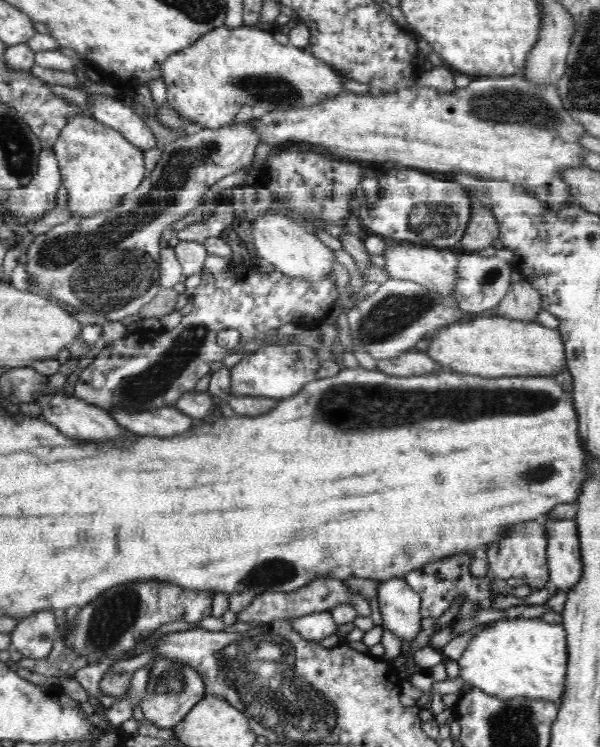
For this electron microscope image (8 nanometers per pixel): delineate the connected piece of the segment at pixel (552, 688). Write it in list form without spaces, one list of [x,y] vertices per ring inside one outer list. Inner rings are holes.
[[[500,620],[492,628],[480,630],[468,644],[468,648],[457,660],[460,675],[466,685],[472,688],[482,689],[484,693],[492,694],[502,701],[510,698],[543,698],[550,702],[556,702],[560,706],[562,694],[565,692],[565,674],[568,666],[568,649],[565,628],[560,624],[548,623],[540,620]]]

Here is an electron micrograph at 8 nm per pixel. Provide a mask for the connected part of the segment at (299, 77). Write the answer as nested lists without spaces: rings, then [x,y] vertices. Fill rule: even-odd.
[[[244,24],[210,29],[190,48],[166,56],[160,70],[167,86],[167,99],[172,107],[205,129],[226,127],[244,104],[249,104],[255,112],[264,115],[274,109],[308,108],[324,96],[347,91],[344,89],[346,75],[337,74],[336,70],[332,70],[328,63],[320,62],[310,50],[290,44],[282,45],[274,39],[273,31]]]

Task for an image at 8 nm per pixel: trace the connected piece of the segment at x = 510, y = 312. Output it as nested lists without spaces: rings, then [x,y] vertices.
[[[528,281],[512,283],[508,294],[494,308],[496,316],[511,317],[512,320],[536,321],[542,310],[541,294]]]

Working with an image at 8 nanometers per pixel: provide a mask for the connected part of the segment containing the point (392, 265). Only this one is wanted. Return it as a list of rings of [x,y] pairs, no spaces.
[[[387,240],[386,245],[385,253],[382,256],[386,259],[385,270],[390,278],[417,282],[434,294],[439,294],[444,298],[452,298],[458,275],[459,255],[449,249],[424,247],[402,241]]]

